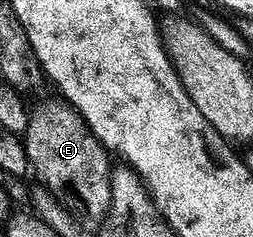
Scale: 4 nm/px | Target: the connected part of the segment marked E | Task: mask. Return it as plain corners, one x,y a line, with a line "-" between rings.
53,97
46,98
43,102
36,103
35,106
33,103
29,107
30,119
24,141
30,161
30,170
33,173
38,173
39,180
54,193
51,195
61,202
66,209
78,215
79,219
105,219
106,215
110,213
110,197
112,196
112,188
110,187
111,155
99,138
90,131
88,124
80,116
80,112
61,97

